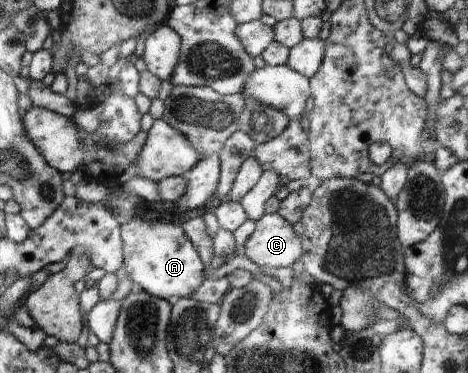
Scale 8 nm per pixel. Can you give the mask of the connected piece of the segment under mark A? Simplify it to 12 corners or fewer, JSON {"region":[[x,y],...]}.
{"region":[[121,225],[136,289],[191,297],[204,261],[181,225]]}

